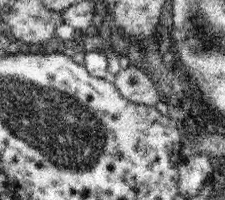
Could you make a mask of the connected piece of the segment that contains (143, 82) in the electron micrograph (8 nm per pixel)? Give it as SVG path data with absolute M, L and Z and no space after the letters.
M130 65L126 69L120 69L111 79L122 97L127 100L153 107L160 101L158 90L140 68Z

